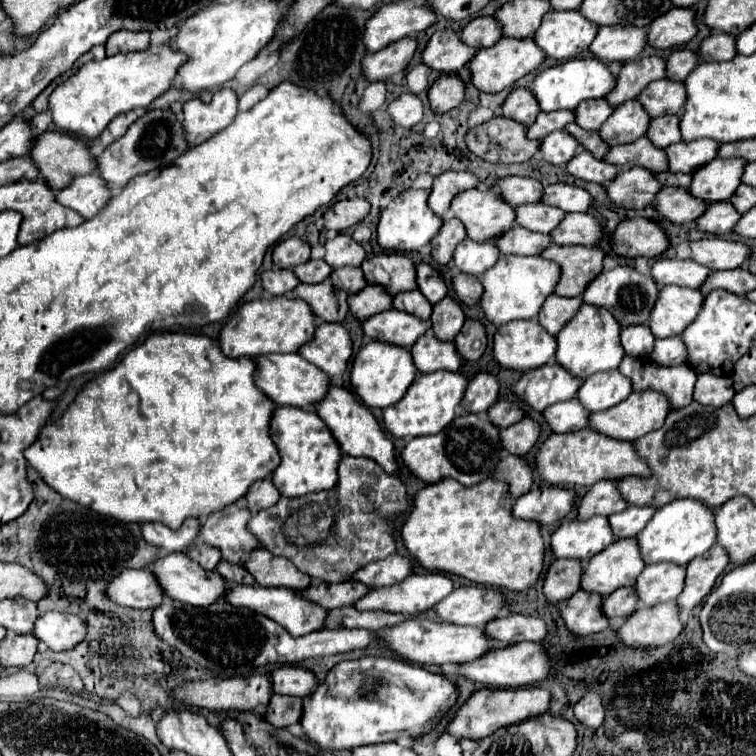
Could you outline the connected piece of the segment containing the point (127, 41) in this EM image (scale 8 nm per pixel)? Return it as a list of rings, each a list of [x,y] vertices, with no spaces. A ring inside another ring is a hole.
[[[118,30],[106,42],[106,56],[114,56],[118,52],[140,52],[148,46],[150,46],[150,32]]]

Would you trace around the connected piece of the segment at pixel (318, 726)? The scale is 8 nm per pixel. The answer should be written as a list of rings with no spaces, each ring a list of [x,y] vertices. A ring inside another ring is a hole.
[[[362,656],[358,660],[340,662],[330,672],[310,698],[304,700],[304,714],[300,724],[306,736],[320,748],[326,750],[348,750],[364,744],[378,744],[398,740],[402,736],[418,738],[434,728],[458,700],[458,686],[442,674],[428,672],[426,668],[412,664],[402,658],[388,656]]]

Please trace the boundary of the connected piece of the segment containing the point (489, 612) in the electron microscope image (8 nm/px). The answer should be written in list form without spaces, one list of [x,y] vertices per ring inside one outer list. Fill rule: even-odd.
[[[460,586],[434,606],[436,614],[450,624],[480,626],[492,622],[504,608],[504,596],[486,586]]]

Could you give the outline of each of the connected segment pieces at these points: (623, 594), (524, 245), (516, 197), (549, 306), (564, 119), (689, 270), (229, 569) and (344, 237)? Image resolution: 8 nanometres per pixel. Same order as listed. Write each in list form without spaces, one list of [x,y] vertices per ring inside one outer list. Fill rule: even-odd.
[[[626,586],[626,588],[618,588],[616,592],[608,594],[604,600],[604,612],[608,618],[614,616],[630,616],[630,612],[636,610],[638,604],[638,596],[634,592],[634,586]]]
[[[514,224],[508,232],[496,238],[496,246],[502,254],[520,254],[520,256],[542,254],[544,248],[548,248],[550,244],[552,244],[552,236],[526,230],[518,224]]]
[[[508,176],[508,178],[500,178],[494,184],[494,190],[498,190],[502,194],[502,198],[518,208],[522,204],[536,204],[542,198],[544,186],[534,180],[534,178],[522,178],[522,176]]]
[[[552,294],[550,298],[546,298],[542,312],[538,314],[538,322],[546,328],[546,332],[556,336],[564,328],[564,324],[578,312],[582,302],[582,298],[562,298]]]
[[[566,110],[540,112],[536,122],[528,130],[528,138],[542,140],[542,136],[548,136],[554,130],[562,130],[566,124],[570,124],[574,120],[576,120],[576,112],[566,112]]]
[[[662,258],[652,266],[652,278],[660,288],[668,284],[676,284],[676,286],[688,286],[698,290],[702,288],[710,272],[712,272],[710,268],[704,268],[694,260],[678,260],[678,258],[674,260]]]
[[[222,560],[222,562],[218,564],[216,572],[222,574],[222,576],[224,576],[228,582],[232,582],[232,584],[246,584],[246,586],[250,586],[250,584],[256,582],[254,576],[250,576],[250,572],[248,572],[242,564],[230,564],[230,562]]]
[[[338,234],[334,240],[326,242],[324,258],[332,268],[360,266],[366,258],[366,250],[350,234]]]

